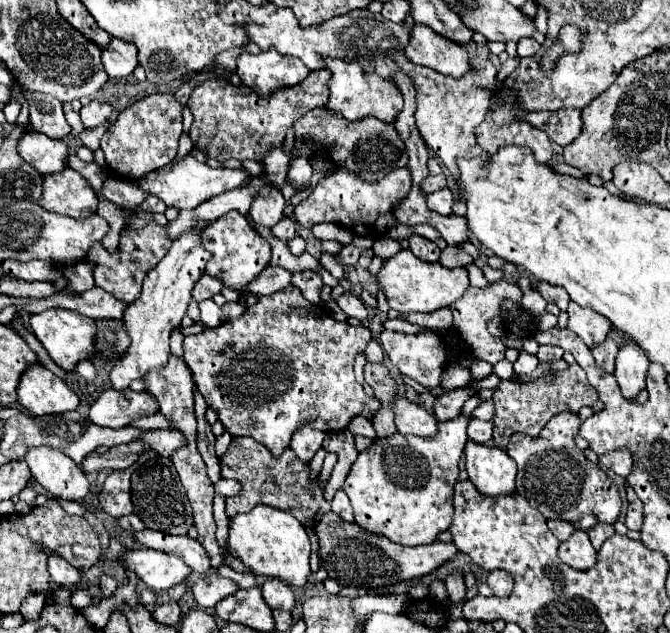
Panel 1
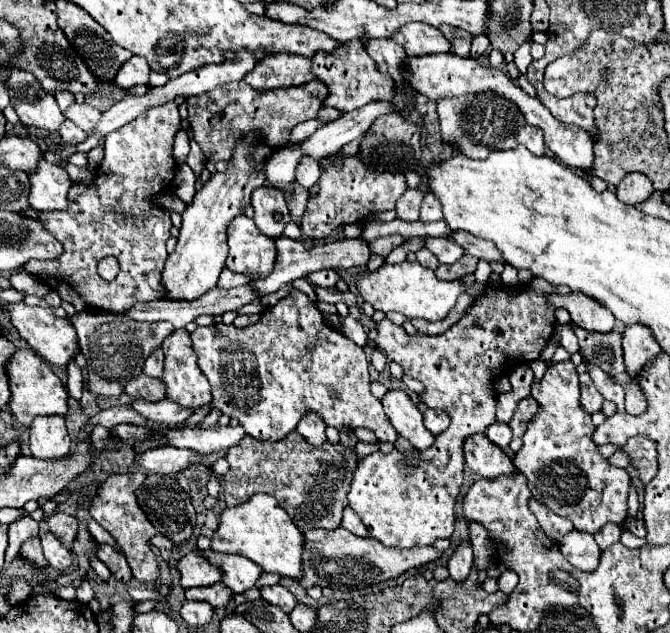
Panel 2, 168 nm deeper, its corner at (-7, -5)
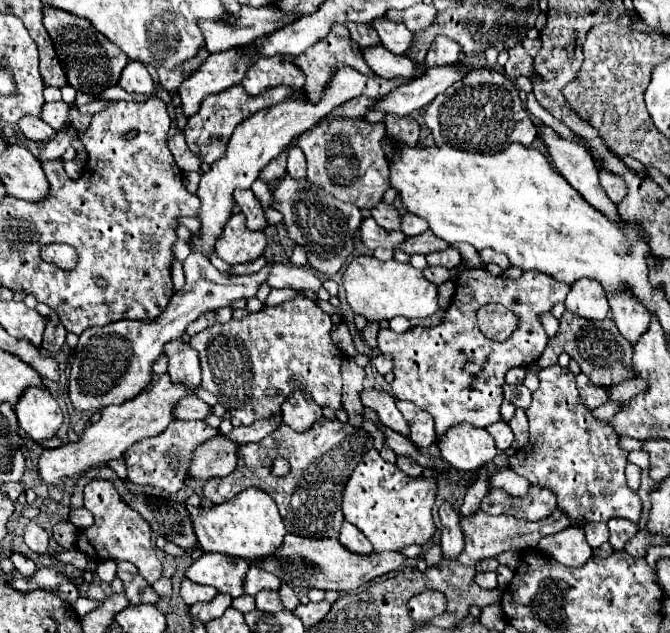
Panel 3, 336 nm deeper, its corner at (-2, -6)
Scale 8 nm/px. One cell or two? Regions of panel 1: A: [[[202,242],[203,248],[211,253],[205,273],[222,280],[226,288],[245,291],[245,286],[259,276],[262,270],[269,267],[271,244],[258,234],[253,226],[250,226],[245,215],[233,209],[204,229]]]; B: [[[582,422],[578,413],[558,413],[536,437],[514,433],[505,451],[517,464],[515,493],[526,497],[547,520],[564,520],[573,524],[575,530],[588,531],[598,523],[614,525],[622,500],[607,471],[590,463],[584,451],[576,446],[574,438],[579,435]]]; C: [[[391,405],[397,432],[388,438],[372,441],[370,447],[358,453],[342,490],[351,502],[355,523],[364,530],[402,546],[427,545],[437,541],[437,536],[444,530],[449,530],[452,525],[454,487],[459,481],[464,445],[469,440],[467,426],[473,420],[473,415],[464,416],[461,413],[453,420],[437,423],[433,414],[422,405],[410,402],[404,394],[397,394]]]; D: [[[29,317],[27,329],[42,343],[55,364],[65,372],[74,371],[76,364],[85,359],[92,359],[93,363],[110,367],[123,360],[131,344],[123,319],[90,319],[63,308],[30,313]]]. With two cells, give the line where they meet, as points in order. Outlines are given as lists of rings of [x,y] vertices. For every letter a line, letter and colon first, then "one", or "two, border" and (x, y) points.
A: one
B: one
C: two, border (437, 423), (437, 431), (430, 436), (403, 434), (397, 431)
D: two, border (95, 319), (94, 339), (92, 358)

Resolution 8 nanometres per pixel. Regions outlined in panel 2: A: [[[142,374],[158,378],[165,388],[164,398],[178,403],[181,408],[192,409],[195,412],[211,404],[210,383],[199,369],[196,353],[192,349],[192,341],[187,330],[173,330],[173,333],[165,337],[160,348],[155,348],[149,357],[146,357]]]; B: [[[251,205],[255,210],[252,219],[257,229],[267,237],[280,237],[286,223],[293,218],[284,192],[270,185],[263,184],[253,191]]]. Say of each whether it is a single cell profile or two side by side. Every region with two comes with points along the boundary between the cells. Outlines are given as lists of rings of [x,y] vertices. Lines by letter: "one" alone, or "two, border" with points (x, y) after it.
A: two, border (161, 347), (163, 361), (159, 378)
B: one

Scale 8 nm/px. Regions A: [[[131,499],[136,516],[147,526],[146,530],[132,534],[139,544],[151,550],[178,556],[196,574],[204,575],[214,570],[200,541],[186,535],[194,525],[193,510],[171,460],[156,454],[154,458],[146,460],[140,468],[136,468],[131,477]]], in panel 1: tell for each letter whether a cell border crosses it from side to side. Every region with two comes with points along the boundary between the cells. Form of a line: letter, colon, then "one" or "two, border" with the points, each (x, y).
A: two, border (147, 529), (166, 533), (185, 535)

